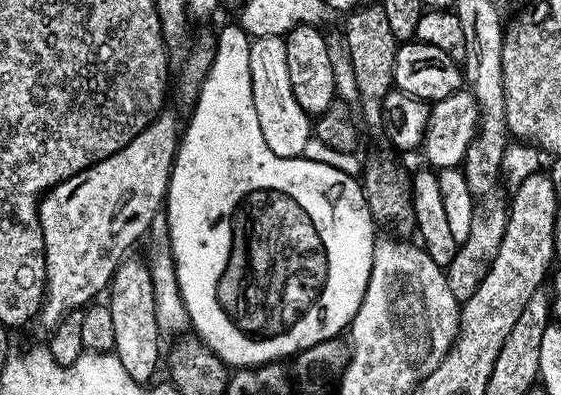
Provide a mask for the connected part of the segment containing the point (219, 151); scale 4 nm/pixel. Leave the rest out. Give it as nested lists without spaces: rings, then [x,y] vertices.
[[[238,24],[224,26],[216,42],[214,41],[214,46],[212,66],[191,107],[192,119],[189,120],[188,127],[183,127],[176,147],[176,159],[172,162],[172,175],[168,181],[166,214],[168,210],[168,242],[172,245],[170,265],[176,273],[182,304],[189,314],[195,337],[205,346],[209,346],[229,368],[266,366],[279,363],[284,360],[280,358],[286,357],[287,354],[296,354],[299,350],[300,353],[306,352],[319,342],[331,342],[337,336],[343,335],[352,325],[352,317],[360,307],[370,278],[378,226],[372,221],[372,213],[364,199],[363,185],[353,175],[338,168],[330,168],[330,164],[315,162],[303,156],[274,156],[274,152],[266,148],[266,140],[262,140],[262,128],[258,128],[258,112],[254,112],[254,92],[250,80],[250,35]]]

